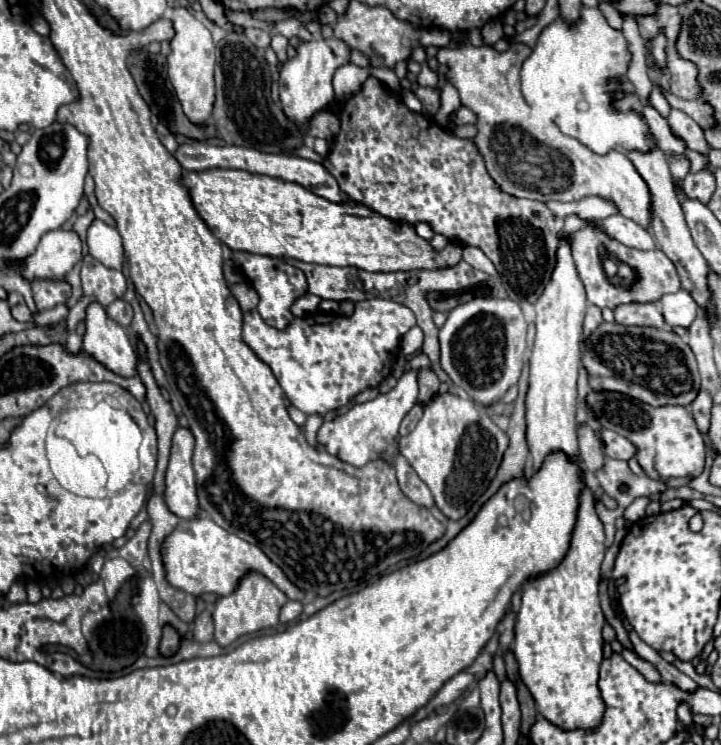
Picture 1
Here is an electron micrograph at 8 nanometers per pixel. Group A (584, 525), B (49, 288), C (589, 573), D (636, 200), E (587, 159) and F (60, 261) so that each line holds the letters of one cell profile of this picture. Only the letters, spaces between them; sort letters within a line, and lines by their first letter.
A C
B
D E
F

